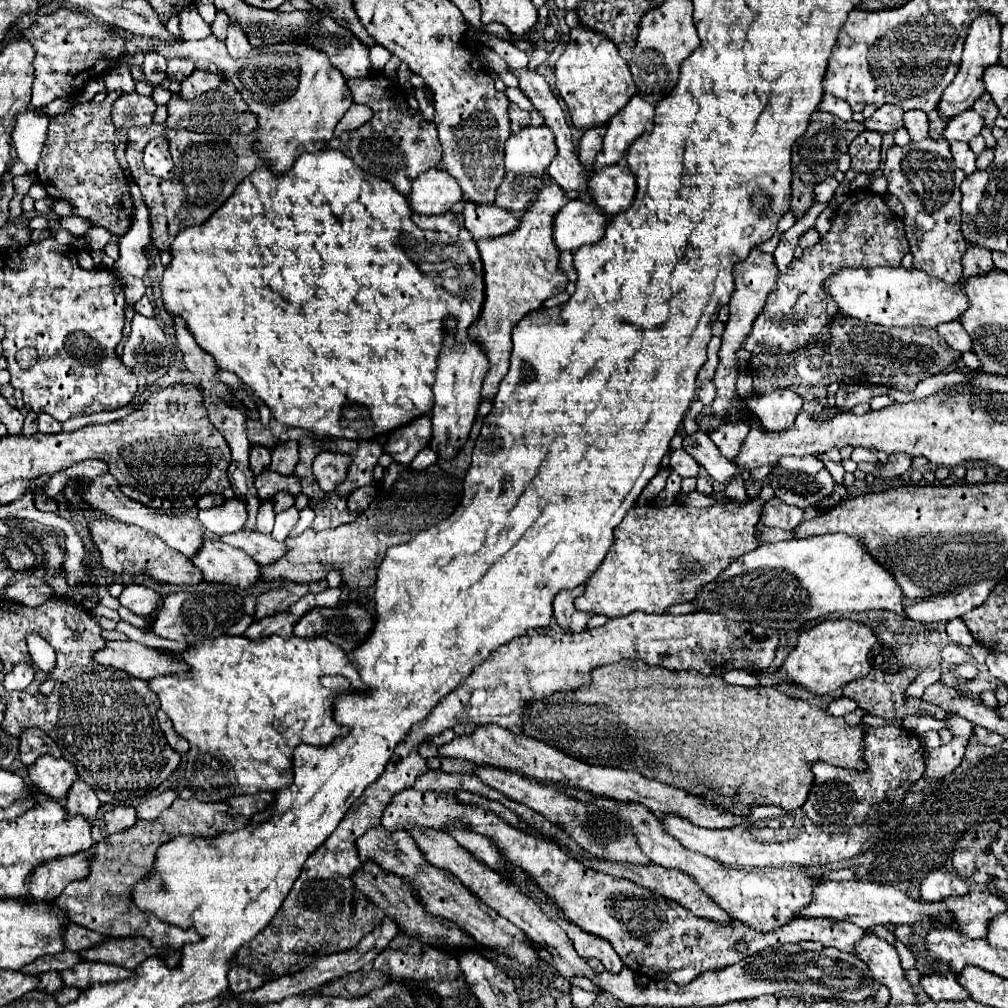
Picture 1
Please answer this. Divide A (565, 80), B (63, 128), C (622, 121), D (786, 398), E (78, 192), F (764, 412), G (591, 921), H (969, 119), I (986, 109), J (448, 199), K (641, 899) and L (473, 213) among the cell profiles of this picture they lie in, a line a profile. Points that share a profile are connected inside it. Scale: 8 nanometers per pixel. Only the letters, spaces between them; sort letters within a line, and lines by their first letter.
A
B E
C
D F
G K
H
I
J
L

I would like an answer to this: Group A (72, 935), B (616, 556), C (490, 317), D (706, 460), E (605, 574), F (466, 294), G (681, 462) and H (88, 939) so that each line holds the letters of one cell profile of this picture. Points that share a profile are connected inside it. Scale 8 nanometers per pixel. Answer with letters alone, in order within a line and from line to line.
A H
B E
C
D
F
G

